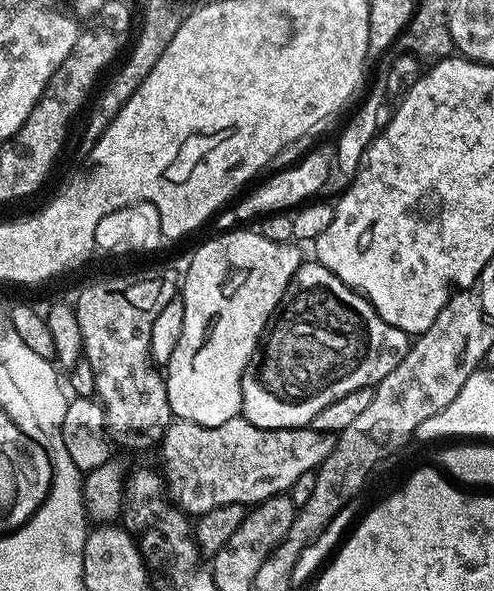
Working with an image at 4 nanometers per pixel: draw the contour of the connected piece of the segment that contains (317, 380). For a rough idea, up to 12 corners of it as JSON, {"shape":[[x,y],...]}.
{"shape":[[323,264],[294,275],[241,415],[307,427],[411,347]]}

